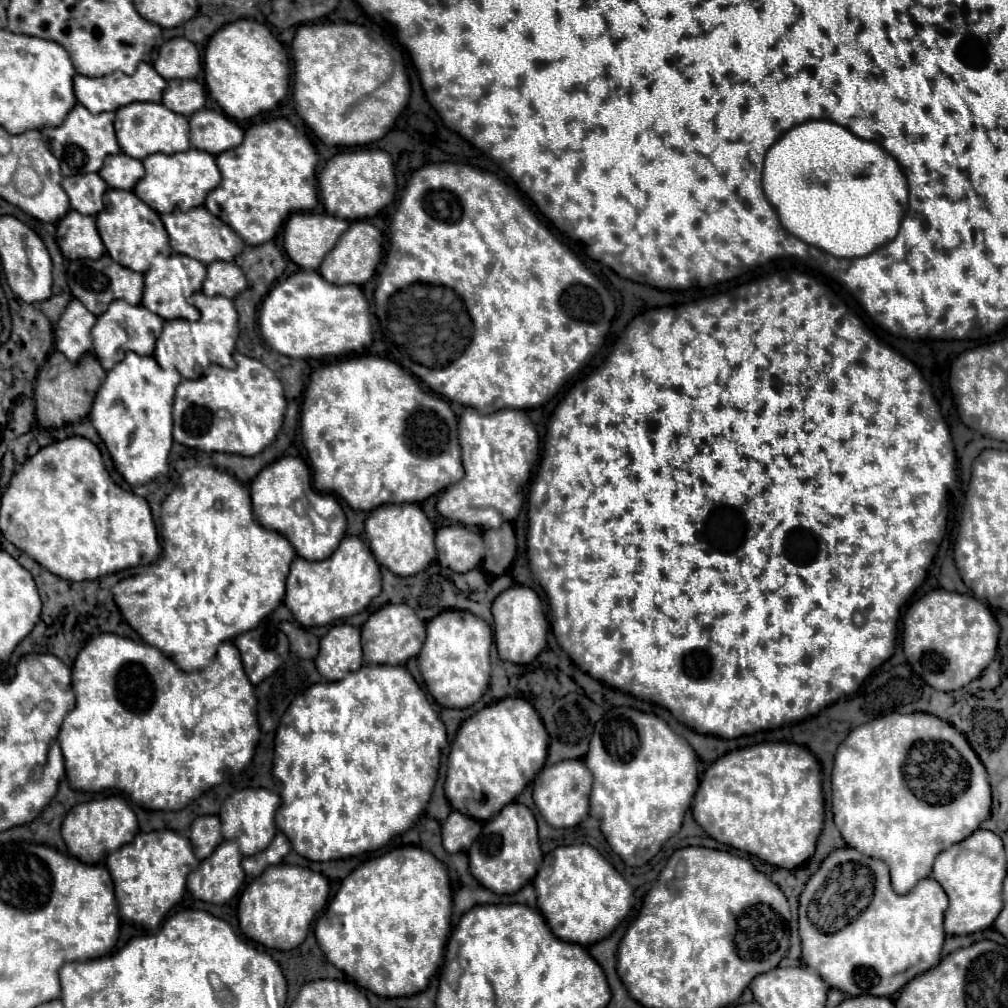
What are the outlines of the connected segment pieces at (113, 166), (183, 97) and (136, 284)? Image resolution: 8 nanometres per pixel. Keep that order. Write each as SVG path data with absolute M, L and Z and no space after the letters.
M117 153L105 159L105 165L101 167L99 175L105 179L109 187L131 191L135 183L145 175L145 169L139 159L133 159L125 153Z
M173 79L163 93L163 105L179 115L193 115L205 105L205 89L195 79Z
M103 255L101 259L77 259L69 263L67 269L67 277L69 277L69 287L75 299L79 299L93 315L101 315L105 311L105 307L113 301L113 299L123 299L131 305L139 305L141 303L141 293L143 293L143 275L137 271L131 271L127 267L121 267L119 263L115 263L113 259L109 259L109 255Z

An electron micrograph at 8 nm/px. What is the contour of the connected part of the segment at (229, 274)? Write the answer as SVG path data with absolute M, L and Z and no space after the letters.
M211 263L207 265L207 279L203 283L203 293L213 297L213 295L223 295L227 299L233 299L247 287L247 279L243 269L235 263Z

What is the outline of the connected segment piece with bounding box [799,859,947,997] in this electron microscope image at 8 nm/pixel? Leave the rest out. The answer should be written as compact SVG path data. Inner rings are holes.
M873 859L873 875L877 875L877 891L873 891L873 903L869 903L869 911L861 911L861 915L857 915L857 919L853 919L845 931L837 931L837 935L821 935L817 927L809 927L809 919L805 919L809 887L805 887L799 897L799 937L803 947L803 961L809 969L817 971L829 987L839 989L851 997L891 997L893 993L901 991L909 979L939 963L945 941L943 913L947 909L947 895L933 877L921 879L913 891L897 895L891 889L889 869L881 859ZM859 967L873 969L877 975L877 985L861 989L857 983L853 983L851 977Z

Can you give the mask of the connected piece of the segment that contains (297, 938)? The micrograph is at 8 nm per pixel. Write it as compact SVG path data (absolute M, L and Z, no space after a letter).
M271 865L253 879L239 899L239 927L243 935L267 949L289 951L303 943L313 917L325 907L329 881L311 869L299 865Z

